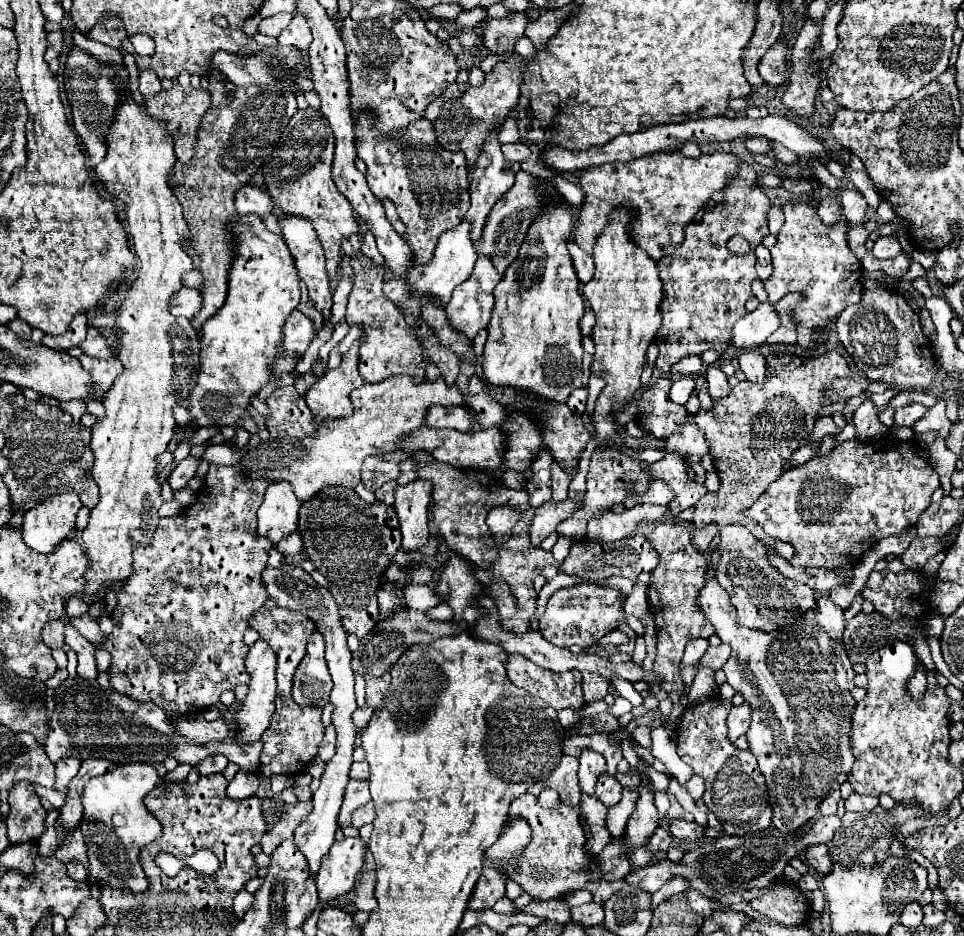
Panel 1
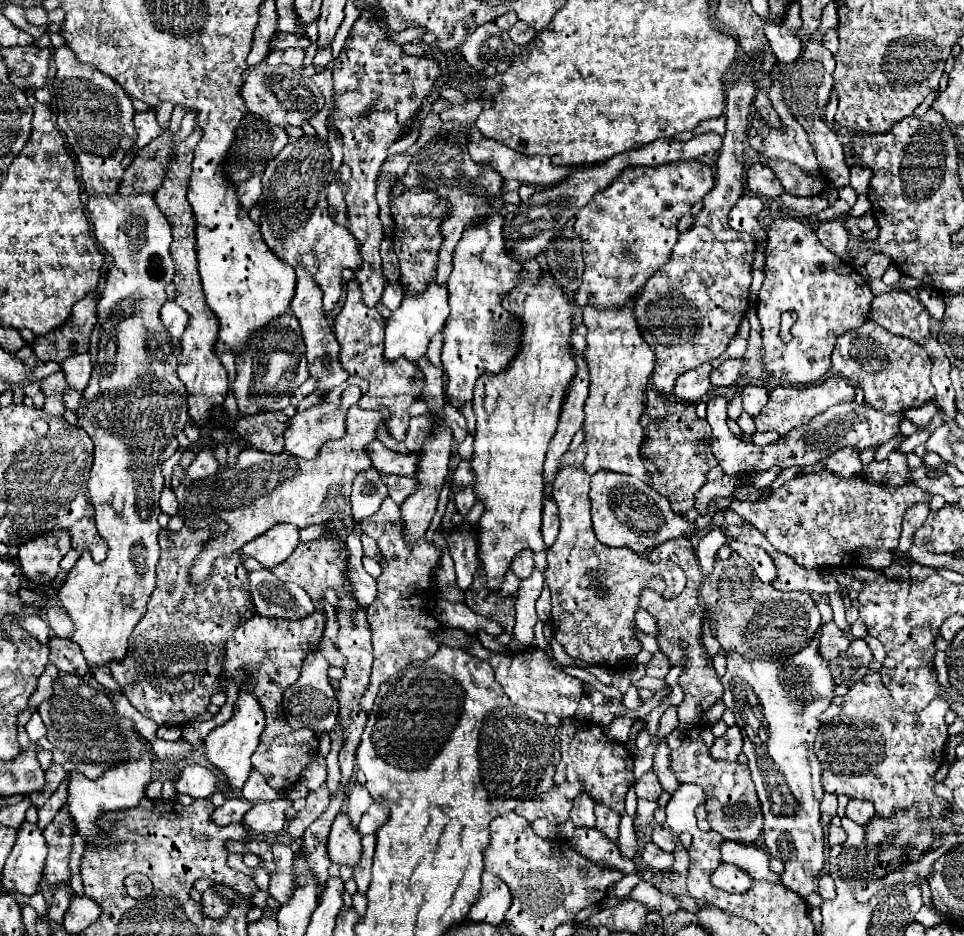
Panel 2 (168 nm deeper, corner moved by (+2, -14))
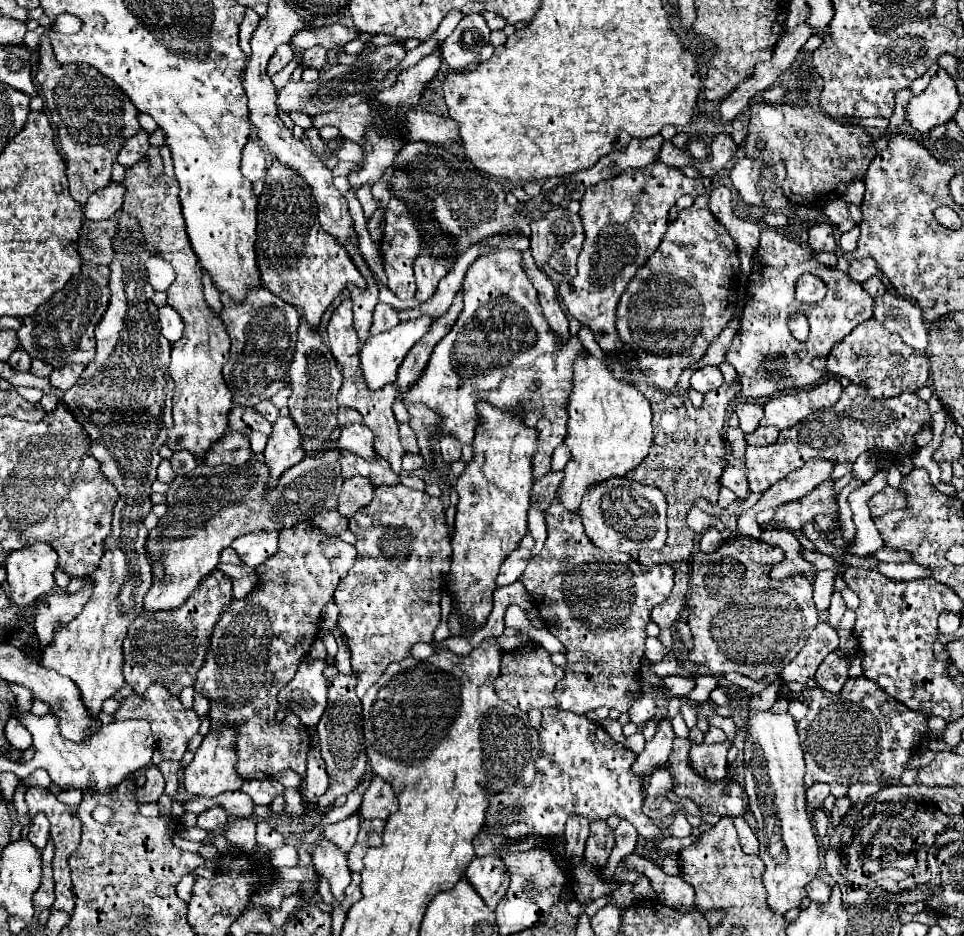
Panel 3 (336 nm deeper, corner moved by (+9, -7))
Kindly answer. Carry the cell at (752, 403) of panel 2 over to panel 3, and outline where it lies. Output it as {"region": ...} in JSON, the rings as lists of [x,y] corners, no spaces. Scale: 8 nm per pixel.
{"region":[[[739,401],[735,407],[735,413],[739,417],[739,427],[743,433],[753,433],[763,417],[763,407],[759,403],[751,403],[751,401]]]}

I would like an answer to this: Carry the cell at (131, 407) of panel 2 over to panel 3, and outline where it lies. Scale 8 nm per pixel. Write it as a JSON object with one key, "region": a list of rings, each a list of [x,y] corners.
{"region":[[[121,213],[111,245],[115,253],[115,259],[109,263],[111,299],[109,299],[109,307],[105,315],[95,327],[97,353],[95,353],[95,359],[81,373],[79,381],[65,391],[63,403],[73,413],[73,417],[83,425],[83,429],[89,433],[91,453],[101,465],[101,473],[105,475],[105,479],[117,489],[119,499],[115,501],[115,507],[113,507],[113,523],[111,523],[113,527],[111,527],[111,535],[105,539],[103,559],[99,567],[91,575],[87,575],[87,579],[91,579],[93,583],[91,597],[83,605],[83,611],[73,621],[57,627],[51,645],[41,655],[41,663],[45,667],[51,667],[57,673],[67,675],[69,679],[75,681],[75,685],[81,689],[81,697],[87,709],[93,711],[95,715],[99,715],[103,701],[113,697],[123,685],[125,661],[121,653],[121,643],[127,635],[127,627],[131,625],[131,621],[143,611],[143,597],[153,581],[149,555],[145,549],[147,529],[143,525],[143,519],[147,517],[147,513],[151,513],[151,507],[153,507],[151,483],[155,481],[157,465],[161,463],[159,449],[165,445],[167,435],[173,427],[171,401],[175,391],[175,383],[167,371],[171,347],[169,347],[169,341],[161,337],[161,329],[157,325],[159,307],[153,303],[155,289],[147,281],[147,269],[145,269],[145,261],[159,255],[147,251],[141,225],[133,215],[129,217],[129,213]]]}

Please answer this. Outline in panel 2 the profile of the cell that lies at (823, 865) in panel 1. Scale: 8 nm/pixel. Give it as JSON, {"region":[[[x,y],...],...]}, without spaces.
{"region":[[[828,874],[818,876],[816,882],[818,882],[818,894],[822,896],[822,900],[832,900],[836,896],[836,892],[834,892],[834,880]]]}

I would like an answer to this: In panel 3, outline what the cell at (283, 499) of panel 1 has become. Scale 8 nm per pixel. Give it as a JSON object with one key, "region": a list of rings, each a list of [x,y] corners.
{"region":[[[255,531],[245,537],[237,537],[231,545],[241,561],[249,567],[259,567],[263,565],[279,547],[279,531]]]}

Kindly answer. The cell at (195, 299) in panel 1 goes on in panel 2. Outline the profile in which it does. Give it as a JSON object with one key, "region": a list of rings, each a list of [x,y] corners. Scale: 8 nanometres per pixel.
{"region":[[[166,302],[160,310],[160,318],[162,318],[162,324],[166,326],[166,330],[174,336],[174,338],[180,338],[184,334],[184,328],[188,324],[188,312],[182,310],[178,304],[174,302]]]}

